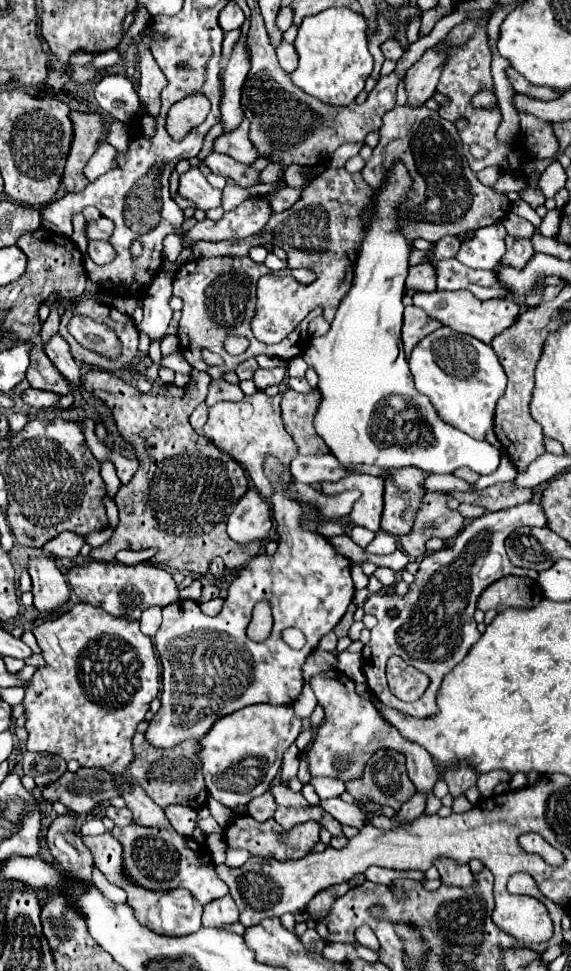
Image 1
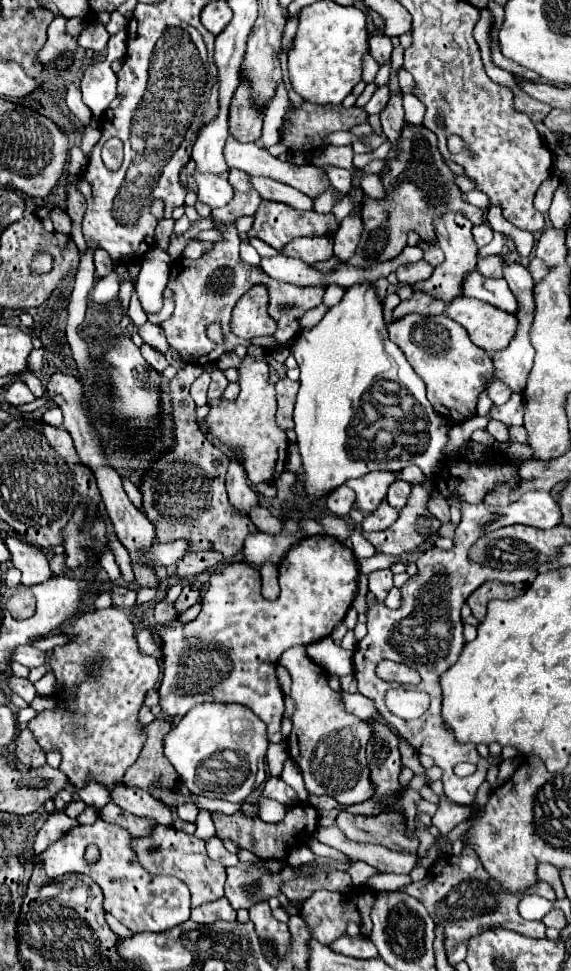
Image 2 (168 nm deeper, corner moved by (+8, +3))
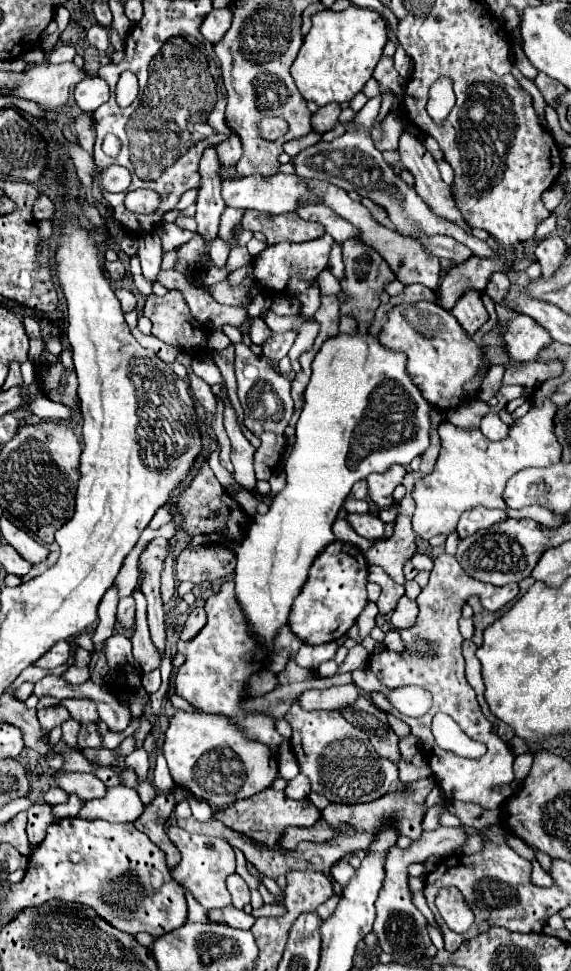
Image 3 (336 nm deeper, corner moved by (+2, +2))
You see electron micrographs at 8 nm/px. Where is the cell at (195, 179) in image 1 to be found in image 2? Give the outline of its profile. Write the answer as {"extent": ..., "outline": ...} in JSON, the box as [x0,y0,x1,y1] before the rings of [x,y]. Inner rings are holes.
{"extent":[194,170,232,208],"outline":[[[194,170],[194,182],[198,186],[198,200],[208,204],[210,208],[220,208],[224,204],[228,204],[228,200],[232,200],[232,186],[228,184],[228,180],[216,176],[216,174],[202,174],[198,170]]]}

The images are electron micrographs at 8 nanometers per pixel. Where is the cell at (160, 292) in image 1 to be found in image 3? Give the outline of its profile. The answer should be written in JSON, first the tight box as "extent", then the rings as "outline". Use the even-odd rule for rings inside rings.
{"extent":[138,231,162,283],"outline":[[[156,231],[138,233],[138,259],[144,277],[154,283],[156,275],[160,273],[160,261],[162,261],[162,245]]]}

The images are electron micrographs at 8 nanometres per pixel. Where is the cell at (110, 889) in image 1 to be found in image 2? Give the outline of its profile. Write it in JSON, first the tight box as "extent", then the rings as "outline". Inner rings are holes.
{"extent":[105,913,133,938],"outline":[[[105,913],[105,919],[111,930],[121,938],[130,937],[133,933],[126,926],[121,924],[116,918],[114,918],[110,913]]]}

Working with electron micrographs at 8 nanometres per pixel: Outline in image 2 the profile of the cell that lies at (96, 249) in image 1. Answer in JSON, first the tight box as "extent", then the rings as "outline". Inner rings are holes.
{"extent":[94,248,114,278],"outline":[[[98,248],[98,250],[94,252],[94,264],[96,264],[96,276],[98,276],[98,278],[106,276],[106,274],[112,272],[112,268],[114,268],[108,252],[104,252],[102,248]]]}

